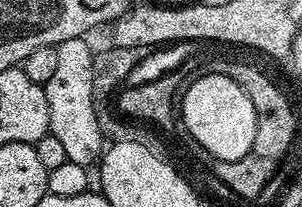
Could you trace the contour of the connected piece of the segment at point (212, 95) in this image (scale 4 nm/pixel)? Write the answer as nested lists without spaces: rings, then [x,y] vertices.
[[[209,75],[189,85],[179,99],[179,119],[185,122],[192,142],[223,161],[239,161],[255,145],[255,105],[251,105],[251,97],[231,77]]]

